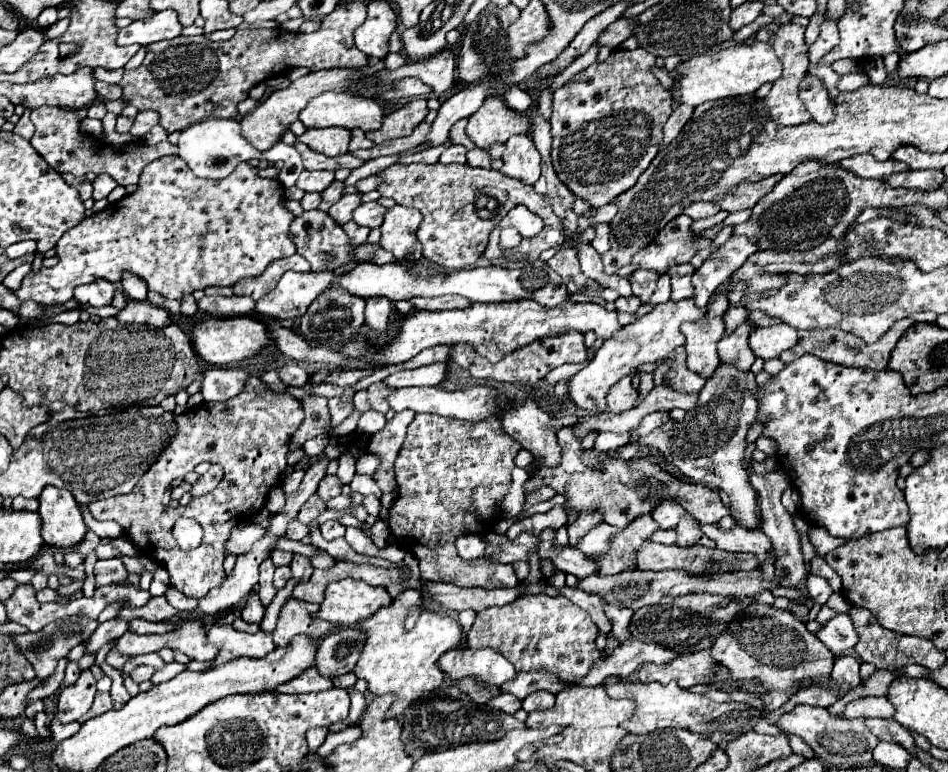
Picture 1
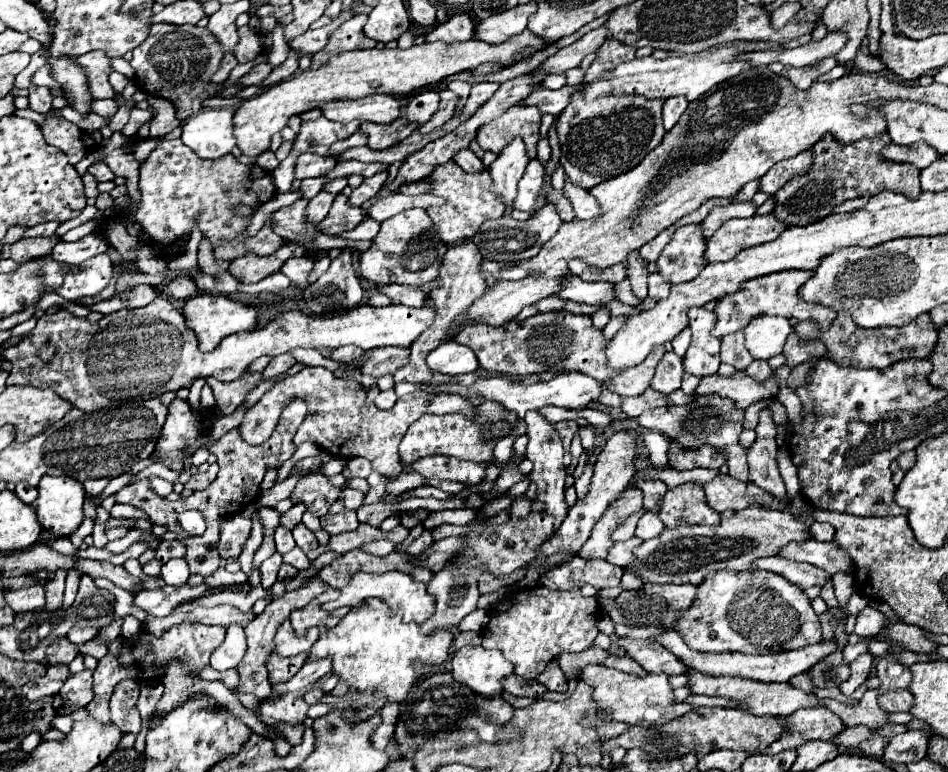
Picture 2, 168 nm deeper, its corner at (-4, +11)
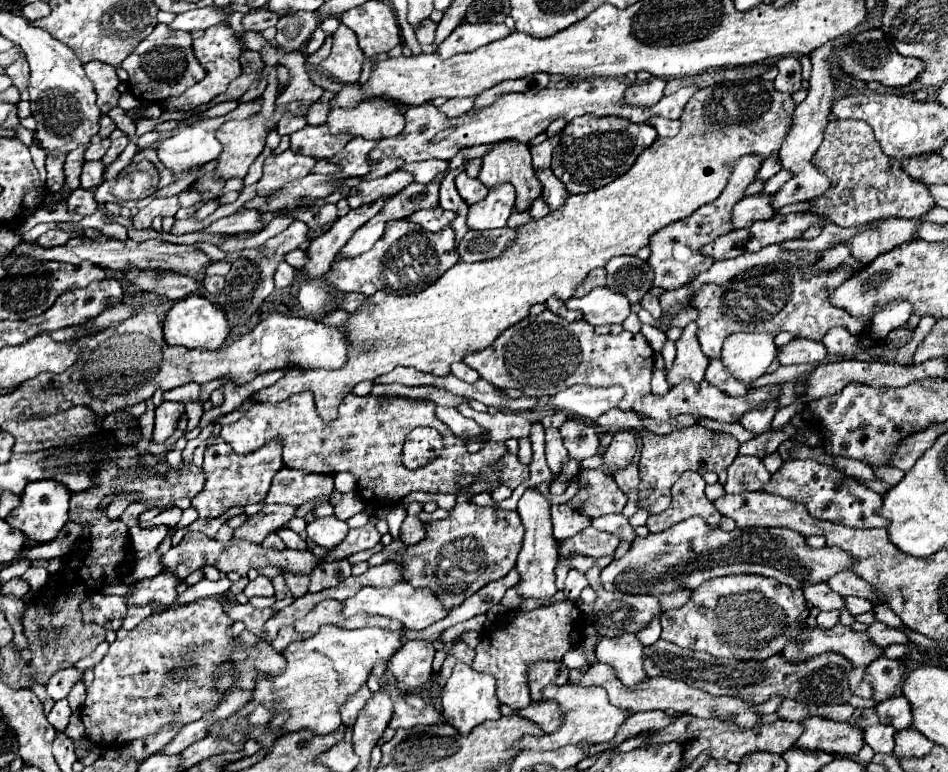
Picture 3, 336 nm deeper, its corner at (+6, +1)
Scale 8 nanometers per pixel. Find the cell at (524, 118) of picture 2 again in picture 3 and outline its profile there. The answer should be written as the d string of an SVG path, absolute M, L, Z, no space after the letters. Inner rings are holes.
M504 140L504 142L492 144L492 148L482 156L482 170L478 174L478 180L488 188L498 186L502 182L512 182L516 188L516 208L520 212L528 210L530 202L542 194L542 186L532 170L530 146L524 142L518 142L518 140Z

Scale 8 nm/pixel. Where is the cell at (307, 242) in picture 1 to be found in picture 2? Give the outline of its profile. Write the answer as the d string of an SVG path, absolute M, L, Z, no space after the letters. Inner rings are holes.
M298 200L292 206L274 212L272 214L274 232L288 242L306 242L308 246L312 246L314 238L318 236L318 230L314 224L306 222L304 210L306 210L306 200Z

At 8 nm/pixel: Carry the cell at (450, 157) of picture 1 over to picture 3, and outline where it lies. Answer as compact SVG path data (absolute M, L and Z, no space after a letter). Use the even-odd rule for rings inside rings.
M460 172L456 176L456 188L458 188L458 194L462 196L462 200L466 204L474 204L488 194L488 188L480 180L470 178L466 172Z

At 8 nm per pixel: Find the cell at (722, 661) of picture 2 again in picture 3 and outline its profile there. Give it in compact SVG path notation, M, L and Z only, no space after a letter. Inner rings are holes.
M836 624L828 630L804 628L800 640L800 644L792 642L792 646L784 650L782 658L786 662L798 664L826 652L836 652L850 660L852 666L868 666L872 660L876 660L876 656L882 654L882 648L872 646L864 632L852 632L848 626L842 624Z

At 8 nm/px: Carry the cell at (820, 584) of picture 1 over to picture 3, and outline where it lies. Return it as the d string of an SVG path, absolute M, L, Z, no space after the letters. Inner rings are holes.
M828 610L828 612L820 612L816 616L816 622L820 628L832 628L838 624L838 612L836 610Z

